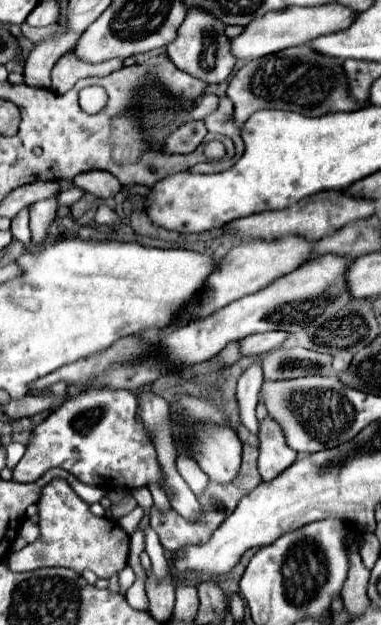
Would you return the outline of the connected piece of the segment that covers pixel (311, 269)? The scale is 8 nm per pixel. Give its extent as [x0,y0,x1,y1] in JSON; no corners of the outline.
[163,253,353,361]

